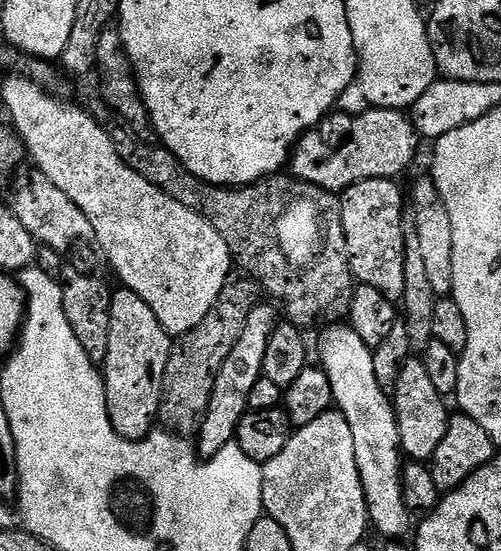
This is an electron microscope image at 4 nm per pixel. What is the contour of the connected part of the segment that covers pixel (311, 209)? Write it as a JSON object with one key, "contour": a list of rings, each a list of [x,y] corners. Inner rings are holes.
{"contour":[[[157,148],[154,154],[137,154],[131,158],[131,165],[143,180],[155,184],[167,196],[179,200],[187,208],[198,214],[216,228],[219,236],[227,240],[229,252],[235,259],[235,266],[242,275],[257,283],[262,291],[270,294],[274,303],[283,307],[290,323],[298,328],[317,326],[324,328],[341,324],[348,319],[351,300],[355,289],[355,279],[349,270],[349,258],[345,254],[345,237],[341,223],[341,200],[336,193],[312,186],[292,176],[270,176],[261,178],[252,186],[240,188],[218,188],[203,184],[169,150]],[[321,258],[321,274],[305,274]]]}

